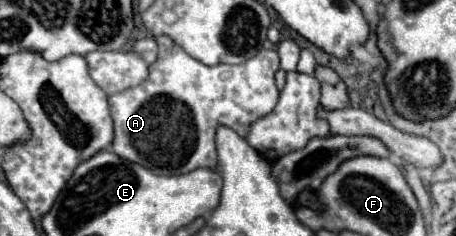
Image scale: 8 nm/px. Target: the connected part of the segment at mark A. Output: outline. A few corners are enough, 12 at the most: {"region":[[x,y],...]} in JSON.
{"region":[[167,35],[109,95],[111,151],[159,175],[217,167],[215,129],[271,113],[279,55],[209,67]]}

